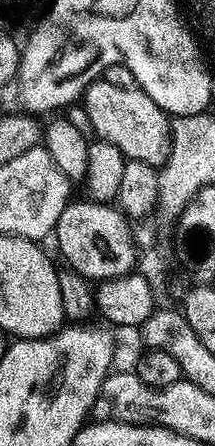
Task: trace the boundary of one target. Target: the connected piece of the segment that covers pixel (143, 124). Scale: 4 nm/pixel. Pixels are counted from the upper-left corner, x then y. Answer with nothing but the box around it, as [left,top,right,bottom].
[84,77,173,169]

